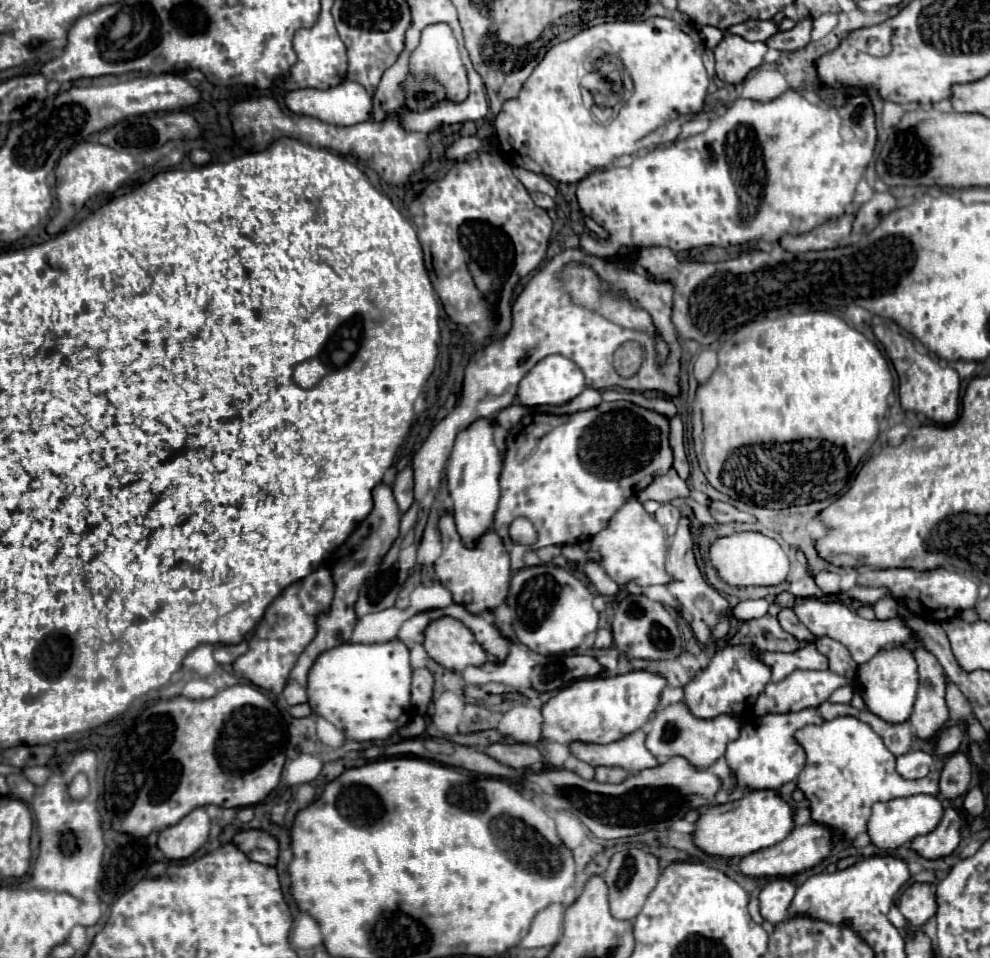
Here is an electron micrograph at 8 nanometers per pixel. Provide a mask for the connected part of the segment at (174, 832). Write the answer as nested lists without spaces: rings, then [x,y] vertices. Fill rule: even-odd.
[[[197,807],[179,823],[167,827],[159,835],[159,849],[167,859],[191,857],[209,837],[209,817],[203,807]]]

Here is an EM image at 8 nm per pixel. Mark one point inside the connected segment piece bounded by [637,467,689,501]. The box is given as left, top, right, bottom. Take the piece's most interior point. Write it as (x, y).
(668, 486)

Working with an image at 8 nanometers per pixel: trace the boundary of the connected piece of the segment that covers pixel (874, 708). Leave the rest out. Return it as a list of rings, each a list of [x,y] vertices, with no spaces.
[[[909,649],[879,651],[871,661],[859,665],[855,677],[855,689],[865,701],[865,709],[887,723],[905,723],[911,717],[911,707],[917,695],[917,663]]]

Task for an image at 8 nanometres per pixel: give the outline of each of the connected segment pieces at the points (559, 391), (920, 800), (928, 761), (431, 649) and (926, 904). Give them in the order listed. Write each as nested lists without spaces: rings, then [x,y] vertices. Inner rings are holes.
[[[549,355],[521,379],[517,399],[525,407],[561,407],[575,399],[583,389],[583,371],[563,355]]]
[[[911,795],[911,797],[899,797],[885,803],[875,803],[871,809],[867,833],[871,837],[871,843],[879,849],[897,849],[909,841],[913,841],[919,835],[931,833],[937,823],[941,821],[943,807],[935,795]]]
[[[909,751],[897,757],[897,773],[903,779],[921,779],[927,777],[933,767],[933,757],[925,751]]]
[[[453,617],[431,621],[425,629],[423,645],[433,661],[455,673],[465,667],[481,667],[489,659],[473,631]]]
[[[913,883],[899,899],[899,909],[909,925],[921,927],[937,911],[935,893],[929,883]]]

